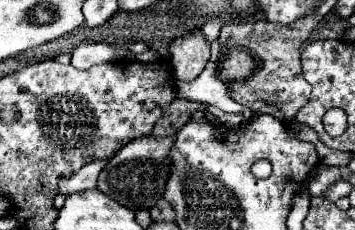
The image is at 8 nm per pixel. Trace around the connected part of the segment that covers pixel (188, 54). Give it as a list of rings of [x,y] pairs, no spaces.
[[[197,28],[175,38],[169,46],[169,54],[177,80],[195,80],[209,62],[211,44],[207,42],[203,30]]]

